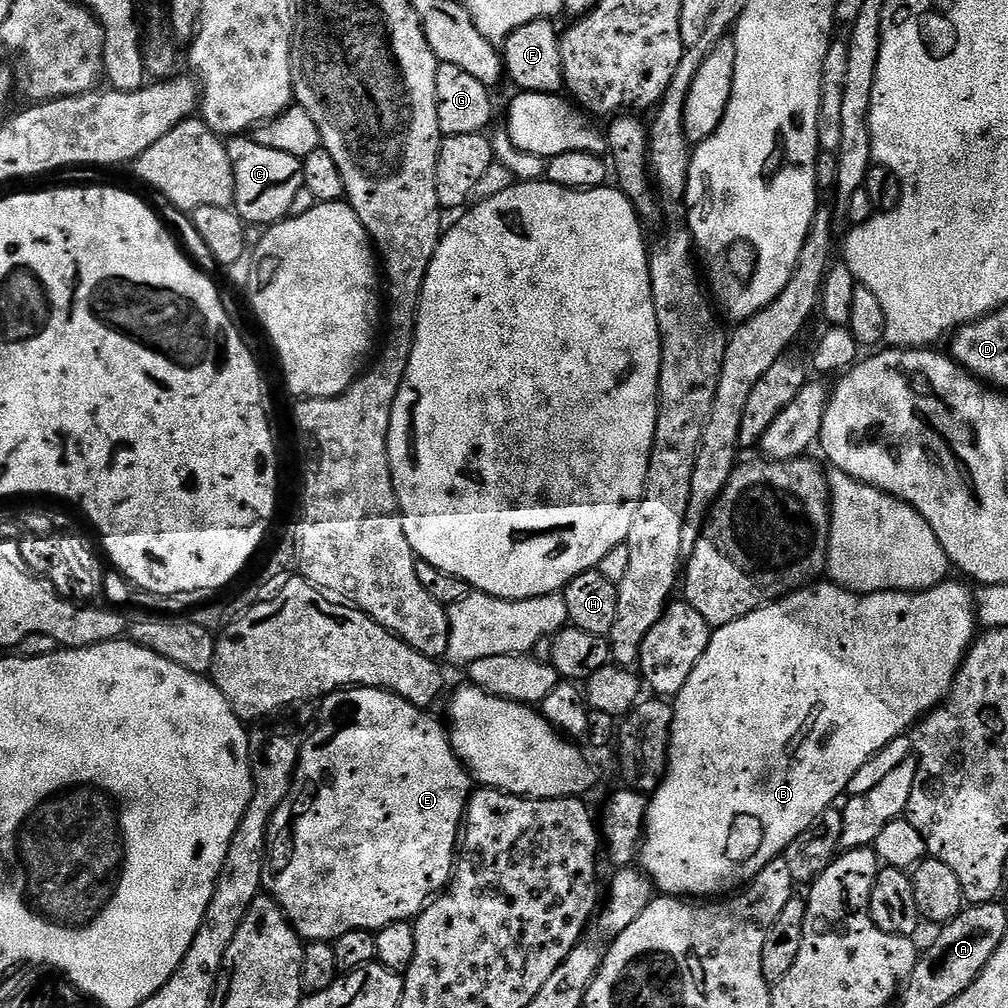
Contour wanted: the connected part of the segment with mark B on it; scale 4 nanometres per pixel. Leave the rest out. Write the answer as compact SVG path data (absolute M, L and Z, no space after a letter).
M817 582L808 585L806 588L801 588L799 592L791 592L788 596L782 597L781 600L776 600L773 604L767 604L765 608L754 610L726 626L715 629L710 642L706 646L706 654L702 654L702 658L698 658L698 666L694 666L694 670L690 670L690 678L686 678L686 686L682 686L680 693L674 697L672 733L670 734L670 746L668 747L668 772L665 774L659 788L651 793L648 801L648 822L644 829L644 839L638 853L638 864L646 873L648 879L652 881L655 891L665 896L677 898L720 898L725 894L735 893L745 882L751 882L771 860L783 857L784 851L790 846L790 842L794 842L794 838L798 838L798 834L802 834L808 829L810 822L814 822L814 818L818 818L818 814L822 814L827 808L833 807L840 795L843 797L847 793L850 778L854 778L854 774L858 774L858 769L874 754L878 754L878 750L882 750L882 746L894 742L894 738L905 735L913 725L923 720L933 708L940 707L944 702L944 697L952 691L952 684L956 681L956 671L960 669L964 656L971 648L972 641L978 635L976 601L970 588L968 592L967 586L969 587L969 585L964 584L945 582L935 584L933 588L927 588L924 592L866 592L861 594L859 592L847 592L840 585L831 582Z

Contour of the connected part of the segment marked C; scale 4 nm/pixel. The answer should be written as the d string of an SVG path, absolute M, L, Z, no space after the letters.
M247 135L233 136L227 141L228 166L232 173L232 203L234 211L244 219L245 225L271 226L285 219L294 206L294 197L304 188L304 165L301 157L291 156L282 150L262 146L255 138Z

